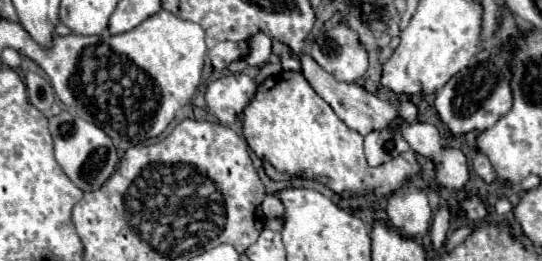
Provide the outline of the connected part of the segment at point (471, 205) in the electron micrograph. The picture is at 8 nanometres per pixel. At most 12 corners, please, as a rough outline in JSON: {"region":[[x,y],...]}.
{"region":[[478,197],[462,203],[462,213],[470,221],[480,221],[488,215]]}

